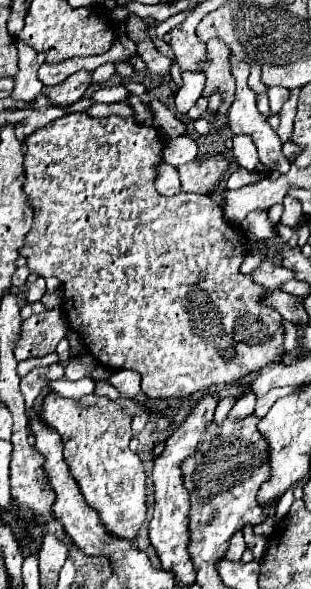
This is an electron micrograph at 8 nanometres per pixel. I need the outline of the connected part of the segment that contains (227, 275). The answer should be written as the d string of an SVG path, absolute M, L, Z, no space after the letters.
M66 114L50 124L46 124L44 128L38 128L34 134L28 136L26 140L26 156L24 156L24 172L26 172L26 180L24 180L24 192L28 196L28 204L32 206L34 210L34 222L32 222L32 228L30 232L26 234L24 238L24 246L20 248L20 256L26 258L26 266L30 268L32 274L38 274L38 276L56 276L62 284L64 284L64 310L68 314L68 320L70 320L70 326L74 330L80 332L82 328L82 336L84 336L84 346L90 354L94 354L94 358L98 358L98 362L102 362L106 368L114 368L114 370L120 370L120 368L128 368L128 370L136 370L142 374L142 392L148 396L148 398L182 398L182 396L192 396L196 392L204 392L208 390L210 386L216 386L216 384L232 384L236 380L242 380L242 378L248 378L248 376L254 376L258 374L264 366L272 364L274 360L280 360L284 356L284 326L282 326L282 316L278 314L278 310L262 304L262 296L264 296L264 286L256 284L252 280L250 274L242 274L240 272L240 256L246 256L248 250L246 250L246 236L242 232L240 226L236 224L230 224L222 218L222 210L218 210L212 202L210 202L210 196L202 196L202 194L176 194L176 196L162 196L158 194L158 190L154 188L156 184L156 174L158 174L158 168L162 164L162 148L164 148L164 142L162 142L162 136L160 132L154 128L154 126L144 126L144 124L138 124L134 122L132 118L120 118L120 116L108 116L108 118L92 118L88 114Z

